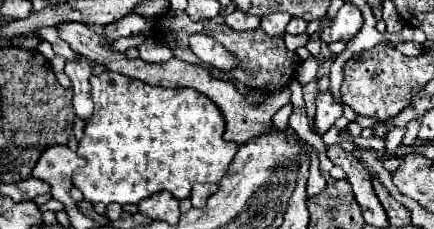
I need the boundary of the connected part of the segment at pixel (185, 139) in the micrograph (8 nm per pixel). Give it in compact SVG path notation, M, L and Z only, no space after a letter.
M102 72L100 76L90 76L90 94L92 94L92 100L94 100L94 114L92 118L86 122L86 132L84 132L84 138L82 142L78 144L78 154L86 158L86 166L76 170L74 172L74 186L84 194L84 198L88 202L102 202L102 204L110 204L110 202L118 202L118 204L138 204L140 200L152 196L152 194L158 194L158 192L170 192L174 194L174 198L178 200L184 200L190 196L190 190L196 182L210 182L210 184L218 184L222 180L222 176L226 174L230 162L234 160L234 154L238 152L238 146L234 146L234 142L226 142L222 138L224 130L226 130L226 120L222 118L222 110L218 110L218 106L214 106L214 102L210 102L210 98L202 96L200 92L196 90L190 90L190 88L162 88L162 86L150 86L148 82L142 82L142 80L132 80L132 78L126 78L124 74L118 74L118 72Z

